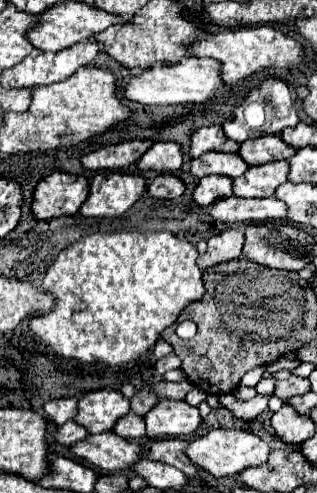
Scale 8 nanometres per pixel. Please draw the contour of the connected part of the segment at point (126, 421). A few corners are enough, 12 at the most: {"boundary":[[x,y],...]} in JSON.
{"boundary":[[134,412],[122,416],[114,432],[126,440],[146,436],[144,420]]}

